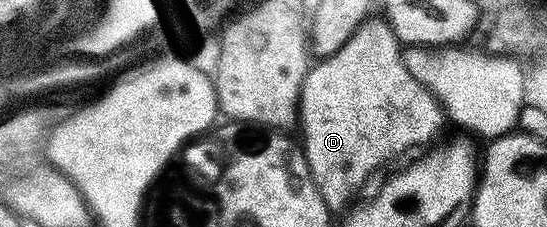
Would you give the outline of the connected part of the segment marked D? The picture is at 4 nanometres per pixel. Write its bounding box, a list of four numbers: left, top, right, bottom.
[299,19,441,211]

